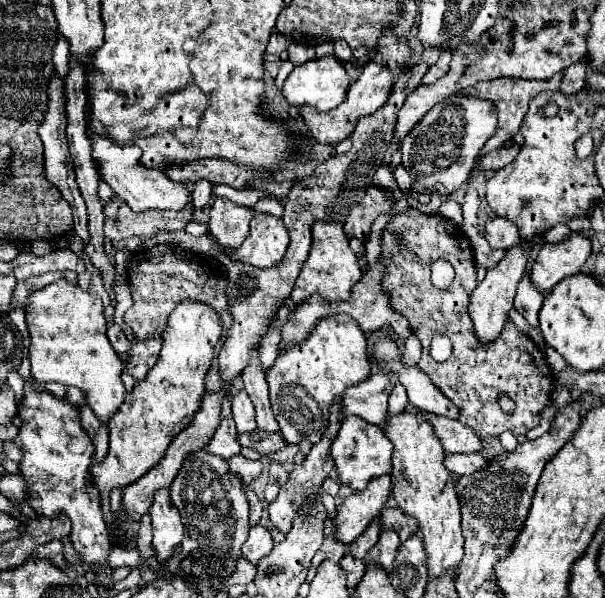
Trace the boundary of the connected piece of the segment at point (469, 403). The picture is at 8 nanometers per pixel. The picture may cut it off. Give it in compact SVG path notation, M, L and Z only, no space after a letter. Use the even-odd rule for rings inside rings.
M407 209L403 213L395 213L389 219L387 227L381 233L381 247L383 247L383 251L381 251L379 261L381 261L381 265L385 265L385 281L383 281L385 295L389 297L389 303L393 305L393 309L409 321L411 331L421 339L423 355L419 359L419 369L425 371L431 377L431 381L457 405L459 421L463 425L469 425L477 433L477 437L481 437L481 441L499 437L503 431L511 431L513 435L525 435L527 431L537 427L541 421L543 409L553 403L553 399L551 399L551 393L553 393L551 367L547 365L547 357L539 347L537 347L537 357L535 357L533 339L527 337L523 331L519 331L513 321L509 321L509 325L505 325L505 329L501 331L501 337L497 337L497 341L491 341L489 345L481 345L481 341L477 341L477 335L473 333L473 321L467 311L471 291L477 285L475 261L473 261L473 251L471 251L467 237L465 237L465 245L463 245L461 229L441 215L425 215L425 213L419 213L417 209ZM437 259L445 259L453 265L453 269L455 269L453 291L437 289L431 283L431 263L435 263ZM435 335L447 335L453 343L453 353L443 363L435 361L429 355L429 343ZM499 393L509 393L509 397L515 401L515 405L517 405L515 415L505 415L501 411L501 407L497 405Z

